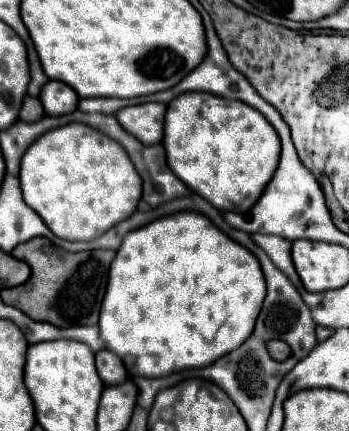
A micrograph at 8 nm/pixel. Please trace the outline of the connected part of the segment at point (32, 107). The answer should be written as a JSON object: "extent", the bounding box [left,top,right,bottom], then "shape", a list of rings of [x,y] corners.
{"extent":[20,96,44,122],"shape":[[[26,96],[24,102],[22,102],[22,108],[20,108],[20,118],[24,122],[36,122],[44,116],[44,108],[40,104],[38,98],[32,98],[32,96]]]}

